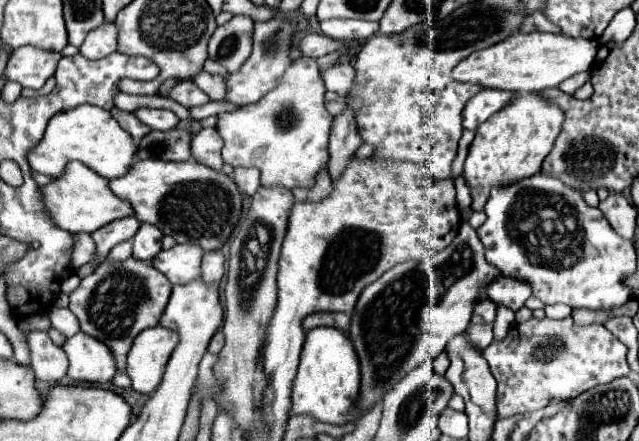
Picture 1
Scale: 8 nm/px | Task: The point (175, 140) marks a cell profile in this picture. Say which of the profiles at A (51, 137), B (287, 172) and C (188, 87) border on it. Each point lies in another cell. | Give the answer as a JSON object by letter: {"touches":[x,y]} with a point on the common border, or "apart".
{"A":{"touches":[136,151]},"B":"apart","C":"apart"}

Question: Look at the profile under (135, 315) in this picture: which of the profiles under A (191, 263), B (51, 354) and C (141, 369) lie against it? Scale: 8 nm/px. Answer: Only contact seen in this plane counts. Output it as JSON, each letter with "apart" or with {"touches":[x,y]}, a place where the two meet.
{"A":{"touches":[161,272]},"B":"apart","C":{"touches":[133,341]}}

